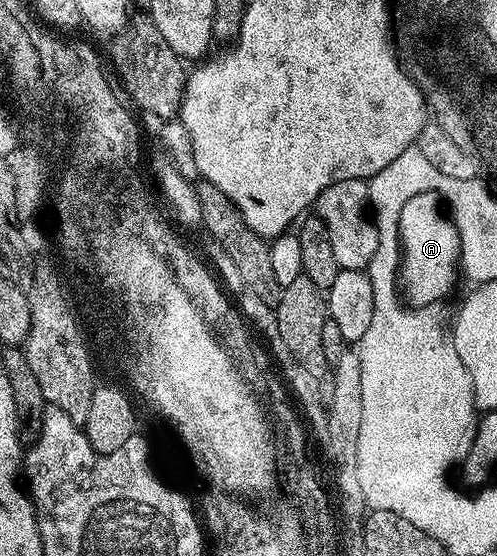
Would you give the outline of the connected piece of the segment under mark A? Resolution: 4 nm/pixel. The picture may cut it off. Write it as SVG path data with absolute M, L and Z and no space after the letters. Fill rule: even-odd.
M417 197L417 201L409 201L409 209L405 209L405 245L409 245L409 269L405 269L405 281L409 281L409 293L413 293L417 301L433 301L433 297L441 297L445 289L455 289L461 273L457 237L453 237L453 229L441 221L433 197Z

